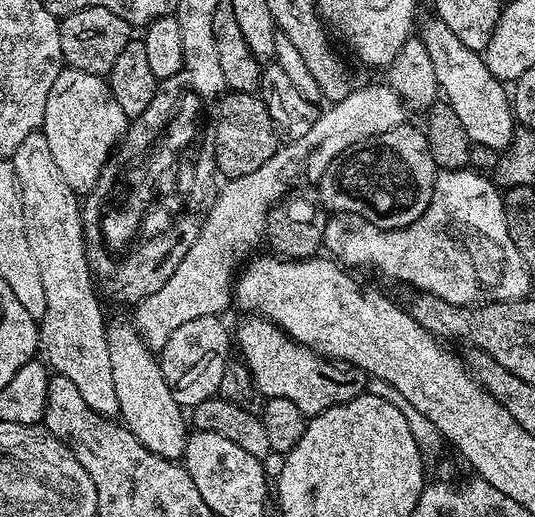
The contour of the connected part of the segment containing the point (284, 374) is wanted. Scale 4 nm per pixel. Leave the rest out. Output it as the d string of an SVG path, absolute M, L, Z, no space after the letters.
M253 314L250 317L235 332L235 348L251 370L251 378L262 397L287 398L295 402L295 406L299 406L299 410L308 418L366 391L367 377L358 368L342 366L318 356L263 316Z

